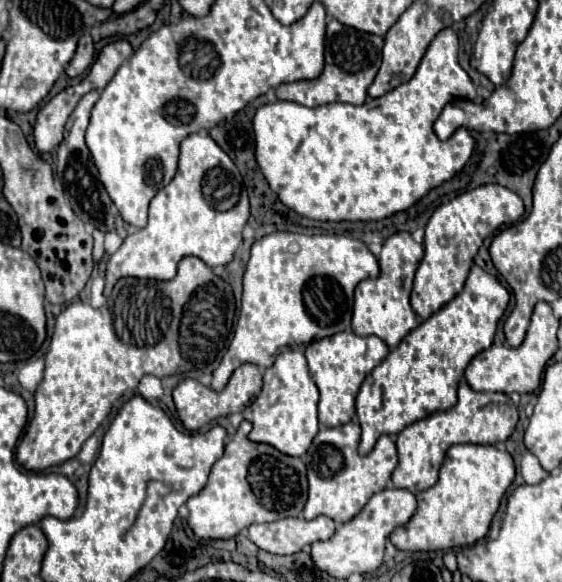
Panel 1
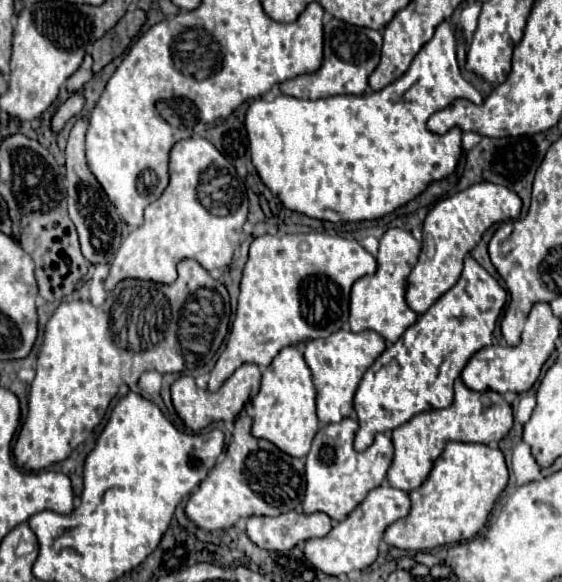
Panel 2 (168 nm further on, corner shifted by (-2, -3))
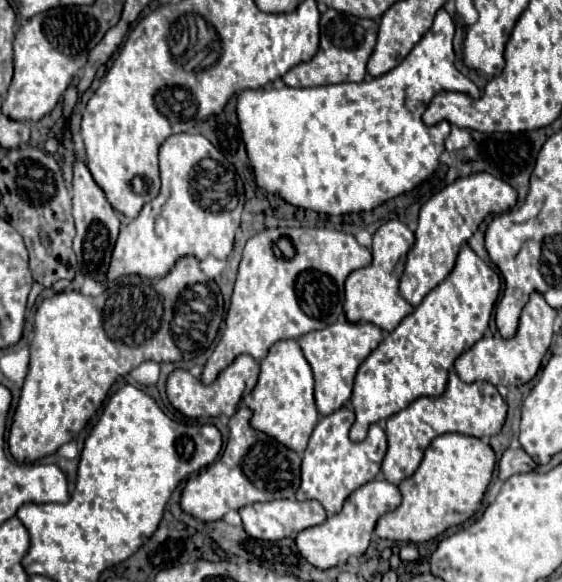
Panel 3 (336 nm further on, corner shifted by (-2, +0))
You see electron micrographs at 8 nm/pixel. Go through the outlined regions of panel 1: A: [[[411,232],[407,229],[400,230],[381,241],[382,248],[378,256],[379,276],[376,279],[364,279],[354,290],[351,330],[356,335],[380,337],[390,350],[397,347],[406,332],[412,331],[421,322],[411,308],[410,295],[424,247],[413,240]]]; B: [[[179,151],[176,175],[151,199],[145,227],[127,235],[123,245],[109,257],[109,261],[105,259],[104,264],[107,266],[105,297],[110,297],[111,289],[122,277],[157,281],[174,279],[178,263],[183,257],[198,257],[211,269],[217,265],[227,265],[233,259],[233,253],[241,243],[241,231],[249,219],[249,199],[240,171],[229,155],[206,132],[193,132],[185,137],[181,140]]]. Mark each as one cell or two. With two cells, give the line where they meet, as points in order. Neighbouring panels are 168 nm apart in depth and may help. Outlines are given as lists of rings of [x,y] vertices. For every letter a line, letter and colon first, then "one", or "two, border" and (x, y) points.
A: one
B: one

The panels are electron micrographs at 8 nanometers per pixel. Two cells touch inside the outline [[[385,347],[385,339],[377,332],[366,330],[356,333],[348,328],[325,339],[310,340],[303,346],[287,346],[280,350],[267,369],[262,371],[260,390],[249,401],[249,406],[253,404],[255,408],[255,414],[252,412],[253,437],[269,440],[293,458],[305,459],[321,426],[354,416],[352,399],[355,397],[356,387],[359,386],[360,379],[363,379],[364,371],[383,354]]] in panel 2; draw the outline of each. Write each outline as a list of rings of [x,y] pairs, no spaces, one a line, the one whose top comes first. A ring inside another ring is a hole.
[[[350,328],[339,330],[325,339],[310,340],[303,345],[305,362],[311,369],[316,389],[316,414],[321,426],[354,416],[352,399],[356,387],[359,386],[360,379],[363,379],[364,371],[383,354],[385,347],[385,339],[377,332],[366,330],[356,333]]]
[[[287,346],[279,351],[262,371],[260,390],[249,401],[249,406],[252,404],[255,408],[255,414],[252,412],[253,437],[269,440],[293,458],[305,459],[321,425],[316,414],[316,389],[311,369],[305,362],[303,346]]]

